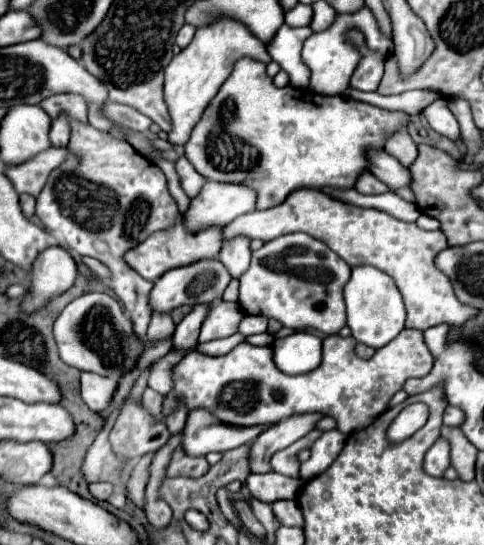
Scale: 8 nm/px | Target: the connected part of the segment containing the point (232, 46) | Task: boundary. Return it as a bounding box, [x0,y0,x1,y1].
[164,16,272,146]

